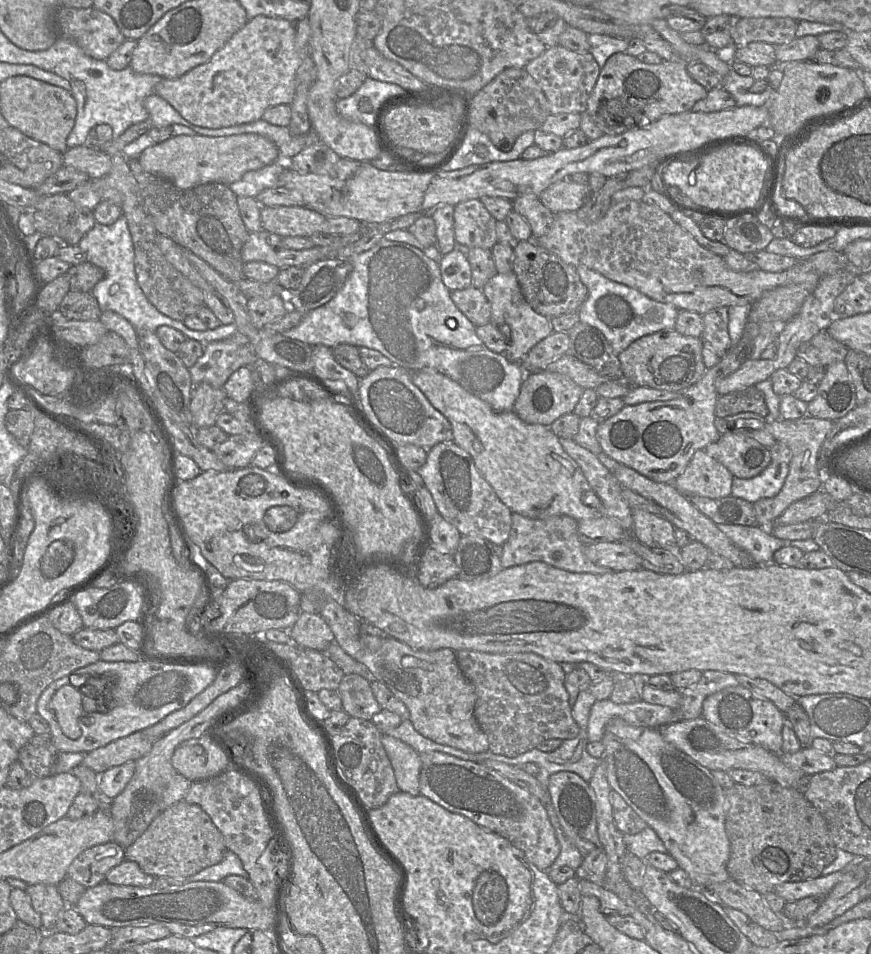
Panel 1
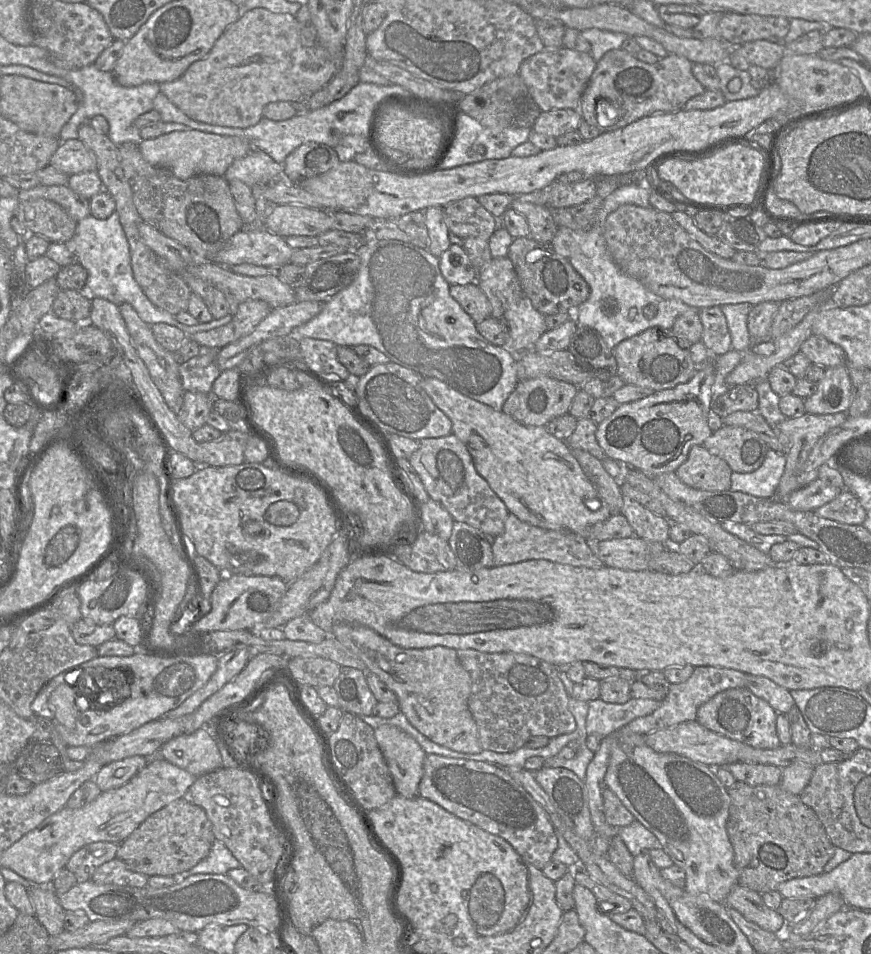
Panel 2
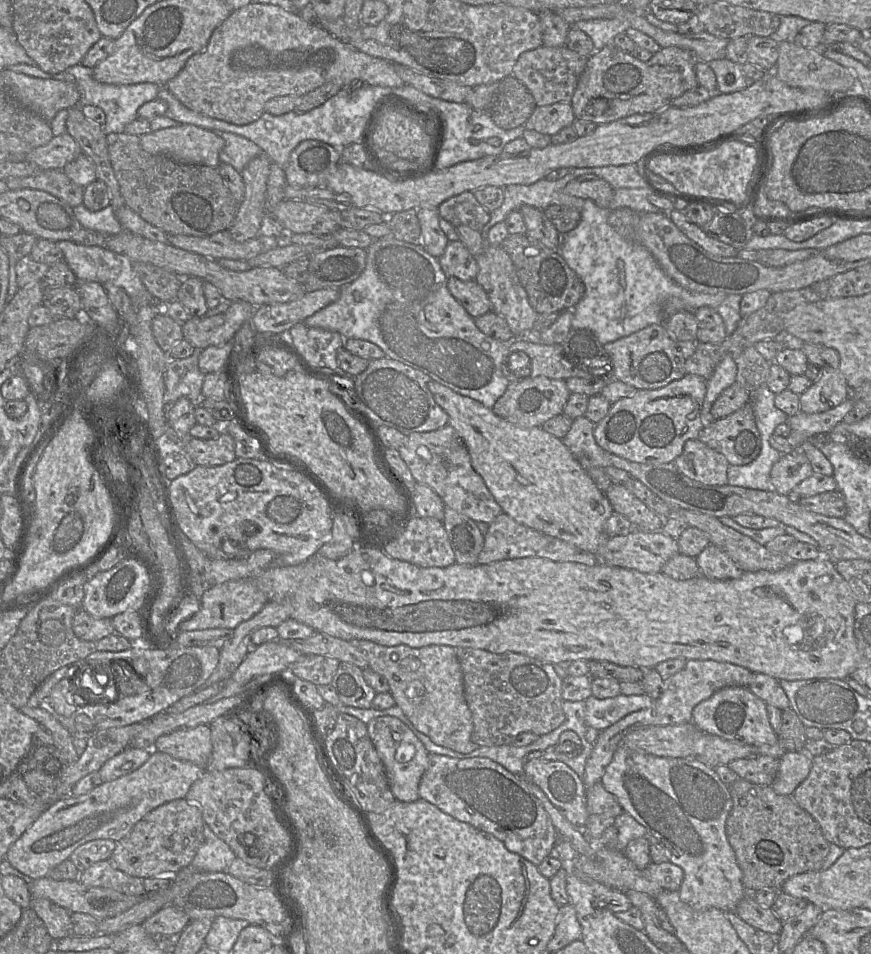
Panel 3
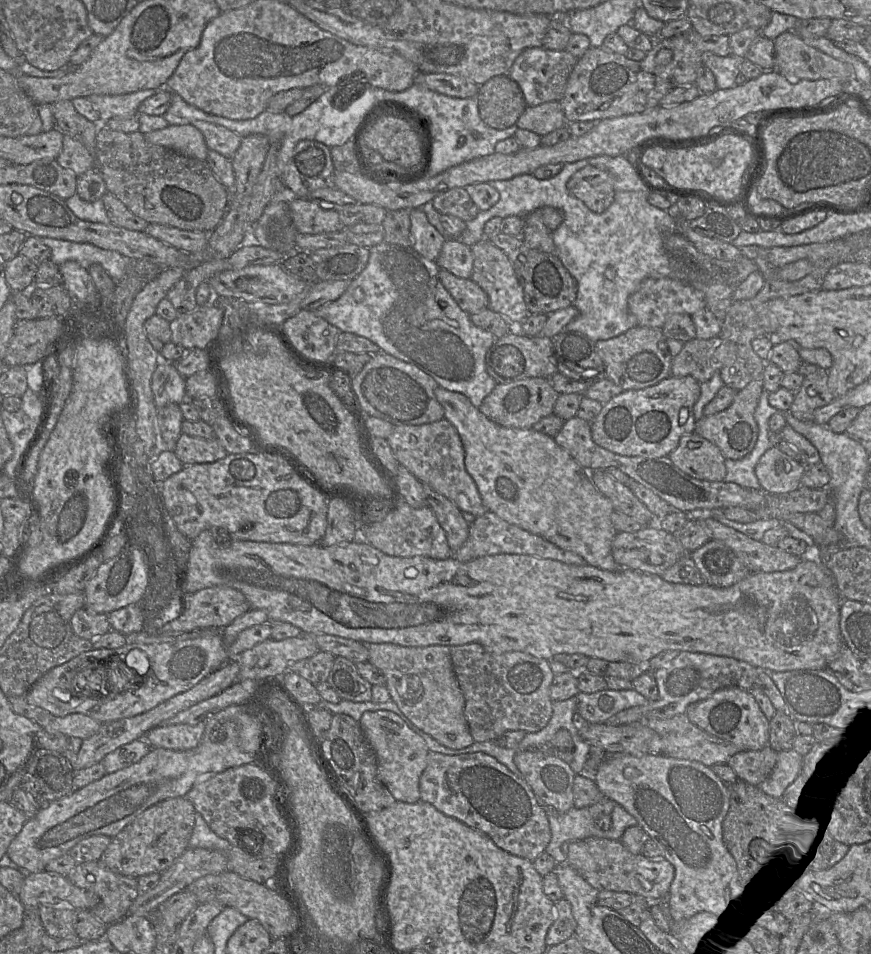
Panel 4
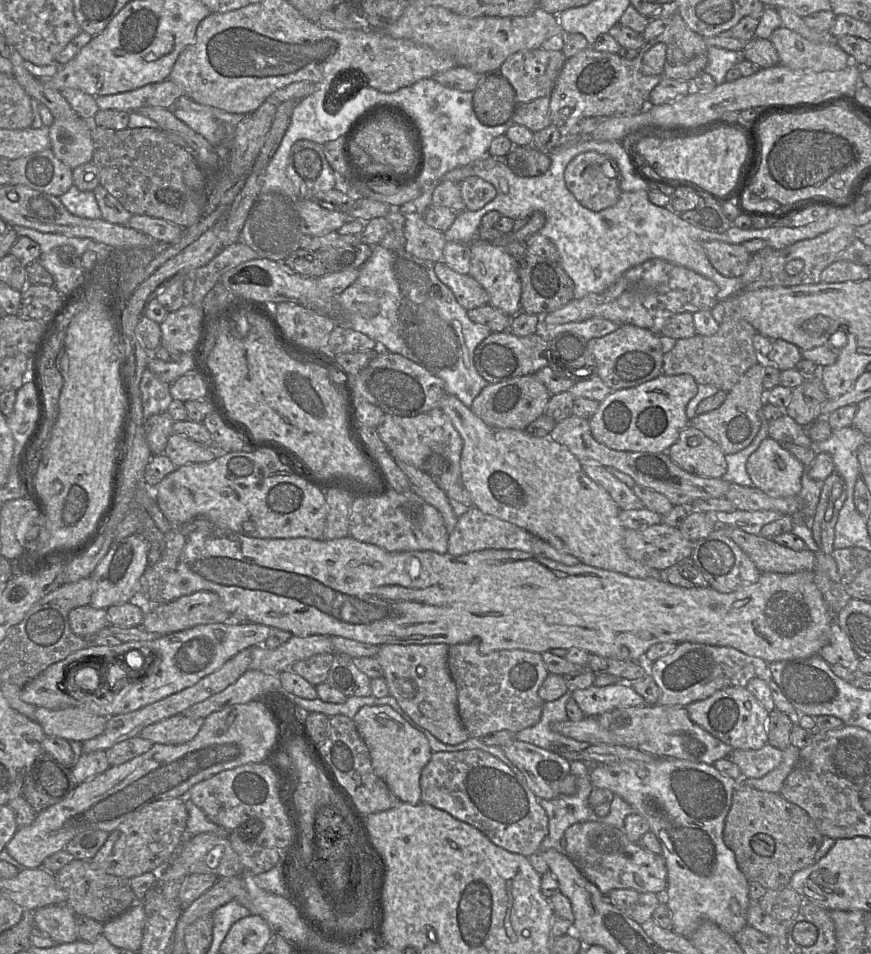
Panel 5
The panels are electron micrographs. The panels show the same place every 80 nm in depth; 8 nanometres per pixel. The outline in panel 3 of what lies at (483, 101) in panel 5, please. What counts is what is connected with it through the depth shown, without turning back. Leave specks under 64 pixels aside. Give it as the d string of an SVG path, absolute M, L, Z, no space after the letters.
M511 74L498 82L488 113L498 127L510 130L524 125L536 107L529 90Z

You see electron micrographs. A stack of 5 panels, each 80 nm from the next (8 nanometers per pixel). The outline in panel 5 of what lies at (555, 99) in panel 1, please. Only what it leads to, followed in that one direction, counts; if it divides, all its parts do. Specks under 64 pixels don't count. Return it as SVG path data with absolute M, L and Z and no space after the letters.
M542 48L524 50L510 55L498 73L514 88L518 104L523 104L541 97L550 97L566 60L562 51L547 51Z

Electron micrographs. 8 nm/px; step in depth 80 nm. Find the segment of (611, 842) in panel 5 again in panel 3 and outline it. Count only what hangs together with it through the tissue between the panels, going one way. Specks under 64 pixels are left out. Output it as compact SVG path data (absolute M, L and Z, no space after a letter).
M607 847L597 848L591 857L578 855L573 860L573 866L607 887L621 892L635 890L653 898L662 891L679 891L684 877L682 868L670 861L659 864L651 862L646 868L638 869L622 851Z

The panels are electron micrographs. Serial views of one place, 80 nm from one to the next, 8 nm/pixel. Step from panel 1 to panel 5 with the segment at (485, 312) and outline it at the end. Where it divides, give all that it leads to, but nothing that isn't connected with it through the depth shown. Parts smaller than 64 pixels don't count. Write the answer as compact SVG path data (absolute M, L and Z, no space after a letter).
M442 260L434 263L434 271L440 281L451 289L457 302L467 311L489 303L488 293L470 274L460 274Z

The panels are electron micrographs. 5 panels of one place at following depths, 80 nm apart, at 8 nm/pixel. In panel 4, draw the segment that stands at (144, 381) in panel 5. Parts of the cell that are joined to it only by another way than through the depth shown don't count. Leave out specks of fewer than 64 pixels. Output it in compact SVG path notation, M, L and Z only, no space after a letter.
M160 361L151 378L151 389L157 408L187 400L185 381L186 378L180 375L172 362Z

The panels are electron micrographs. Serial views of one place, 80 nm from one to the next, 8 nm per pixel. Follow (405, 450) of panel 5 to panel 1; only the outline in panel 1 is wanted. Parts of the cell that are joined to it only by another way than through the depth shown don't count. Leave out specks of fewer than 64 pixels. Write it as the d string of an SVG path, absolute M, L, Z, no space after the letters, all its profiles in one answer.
M454 441L432 447L425 464L417 472L430 491L439 514L453 524L461 535L476 535L498 547L508 540L513 512L480 474L471 455Z

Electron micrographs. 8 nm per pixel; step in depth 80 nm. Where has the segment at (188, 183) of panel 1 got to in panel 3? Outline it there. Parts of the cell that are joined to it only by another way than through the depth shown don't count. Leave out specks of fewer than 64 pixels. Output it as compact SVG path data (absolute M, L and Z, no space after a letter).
M192 125L164 128L140 136L142 148L150 154L169 156L181 163L199 164L216 168L220 163L219 154L225 146L223 138L215 132Z

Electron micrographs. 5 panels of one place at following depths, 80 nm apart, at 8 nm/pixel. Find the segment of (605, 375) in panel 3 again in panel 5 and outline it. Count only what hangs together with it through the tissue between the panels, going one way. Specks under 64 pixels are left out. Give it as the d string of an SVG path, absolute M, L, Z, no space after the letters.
M562 332L548 342L549 366L566 378L589 380L597 375L597 364L588 340L572 332Z

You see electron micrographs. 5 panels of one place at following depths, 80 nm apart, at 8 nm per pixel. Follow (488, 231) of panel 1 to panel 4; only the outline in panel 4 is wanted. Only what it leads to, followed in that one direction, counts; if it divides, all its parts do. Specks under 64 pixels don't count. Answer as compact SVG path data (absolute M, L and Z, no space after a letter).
M460 187L438 194L432 203L441 214L458 217L464 222L475 219L480 212L466 189Z

